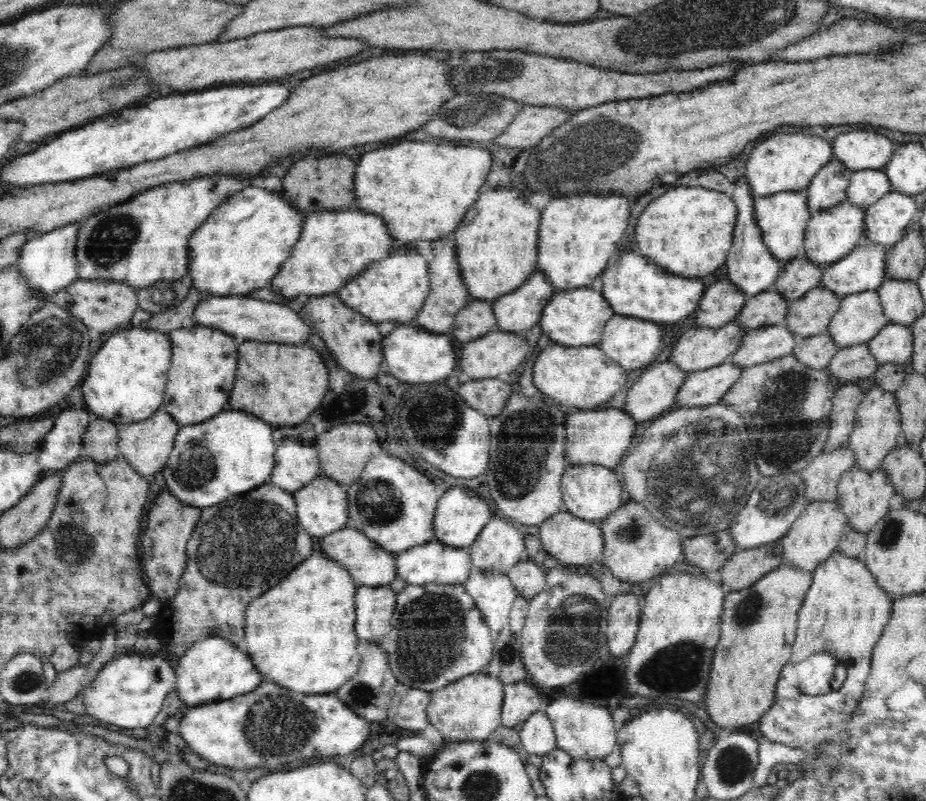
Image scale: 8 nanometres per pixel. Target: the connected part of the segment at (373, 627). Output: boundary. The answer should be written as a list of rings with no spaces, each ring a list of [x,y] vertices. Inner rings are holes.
[[[359,586],[355,594],[355,631],[358,638],[379,643],[390,632],[396,592],[388,586]]]

